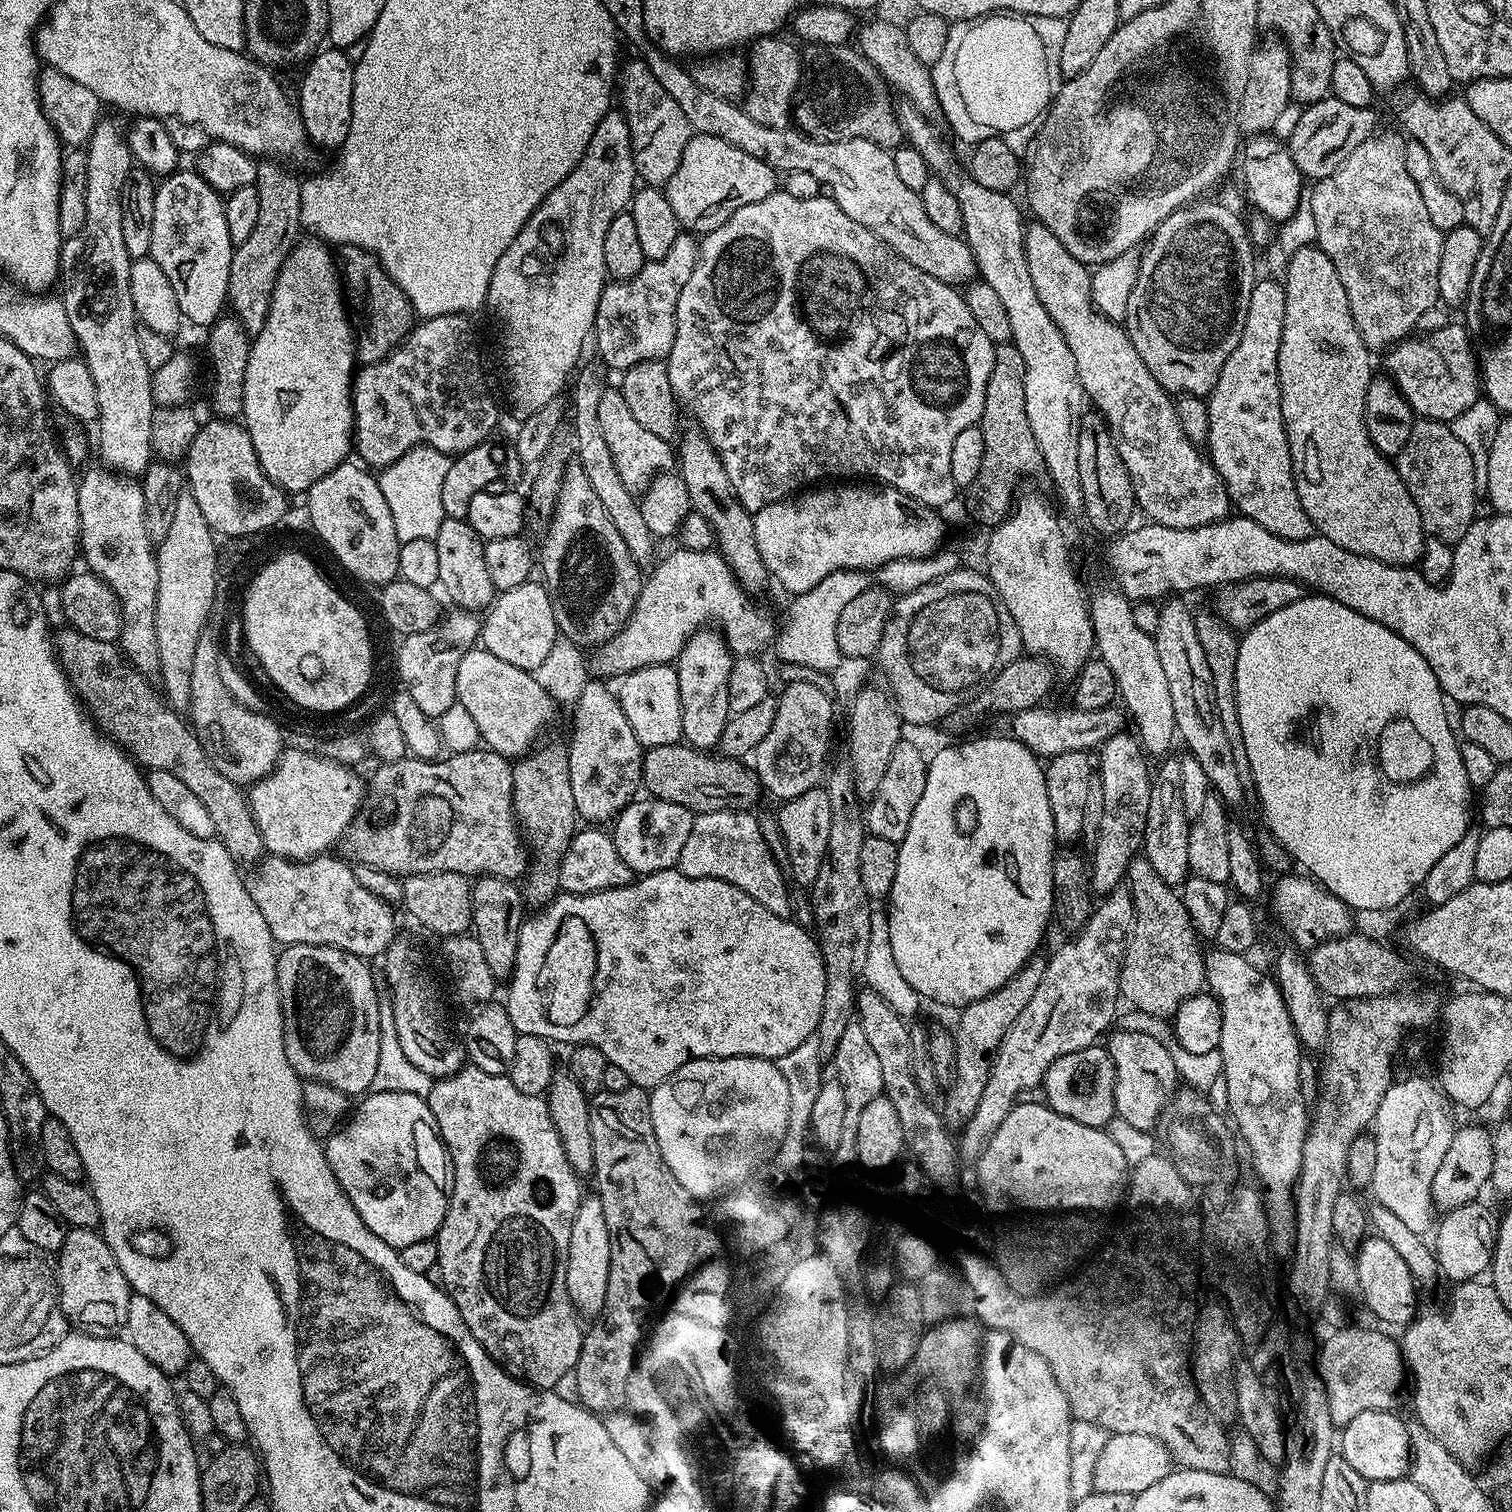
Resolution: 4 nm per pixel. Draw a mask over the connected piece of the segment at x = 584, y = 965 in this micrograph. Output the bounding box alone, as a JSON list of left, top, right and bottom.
[506,868,824,1090]

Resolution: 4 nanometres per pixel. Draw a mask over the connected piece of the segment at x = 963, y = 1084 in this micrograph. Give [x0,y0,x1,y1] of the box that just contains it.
[942,954,1047,1126]

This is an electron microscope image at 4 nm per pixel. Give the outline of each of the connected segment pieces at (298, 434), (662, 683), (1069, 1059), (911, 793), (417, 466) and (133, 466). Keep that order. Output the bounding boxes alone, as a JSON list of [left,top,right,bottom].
[[242,238,358,494],[618,664,684,748],[1043,1043,1118,1122],[866,738,928,845],[379,444,451,544],[59,118,157,478]]

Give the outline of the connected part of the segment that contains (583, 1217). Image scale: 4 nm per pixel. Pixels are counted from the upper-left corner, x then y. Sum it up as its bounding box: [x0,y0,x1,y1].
[566,1194,610,1318]

